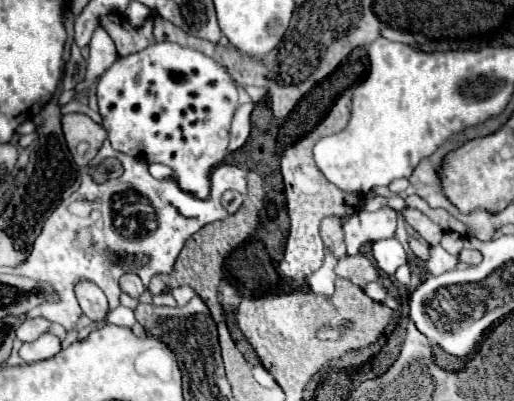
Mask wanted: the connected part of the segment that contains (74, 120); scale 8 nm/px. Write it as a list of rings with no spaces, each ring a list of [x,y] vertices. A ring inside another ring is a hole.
[[[81,113],[63,115],[63,133],[65,133],[65,139],[67,139],[67,147],[69,147],[73,159],[75,159],[75,163],[79,167],[85,167],[97,155],[99,147],[107,139],[105,127],[95,123],[87,115],[81,115]],[[79,143],[87,143],[89,145],[85,153],[77,151]]]

